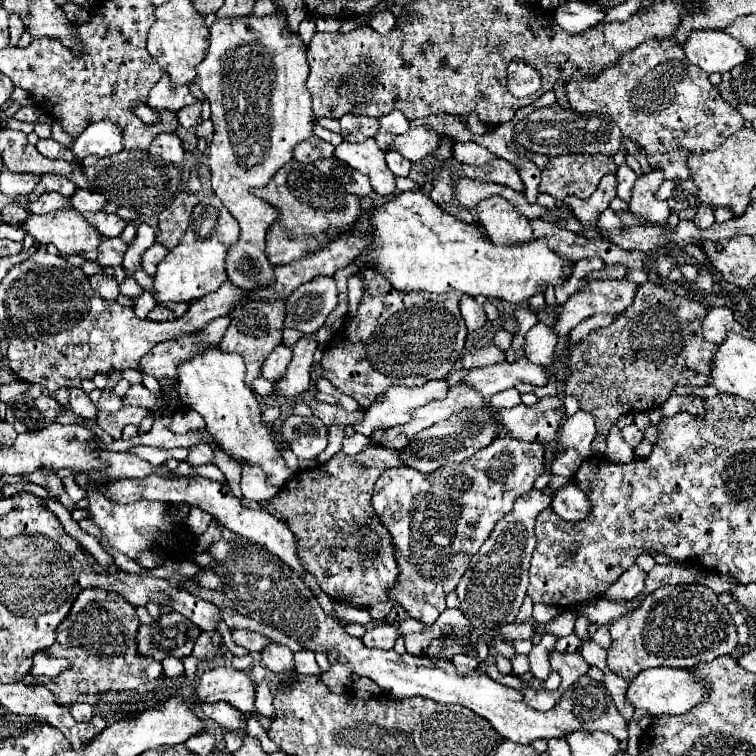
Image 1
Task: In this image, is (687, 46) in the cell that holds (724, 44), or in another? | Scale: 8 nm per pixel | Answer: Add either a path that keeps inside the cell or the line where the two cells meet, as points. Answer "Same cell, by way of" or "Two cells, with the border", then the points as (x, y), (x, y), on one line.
Same cell, by way of (707, 45)

